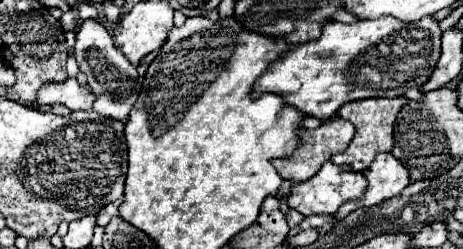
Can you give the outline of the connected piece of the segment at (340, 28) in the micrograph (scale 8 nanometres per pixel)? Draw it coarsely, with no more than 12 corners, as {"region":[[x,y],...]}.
{"region":[[438,21],[326,23],[252,87],[330,119],[418,89]]}

